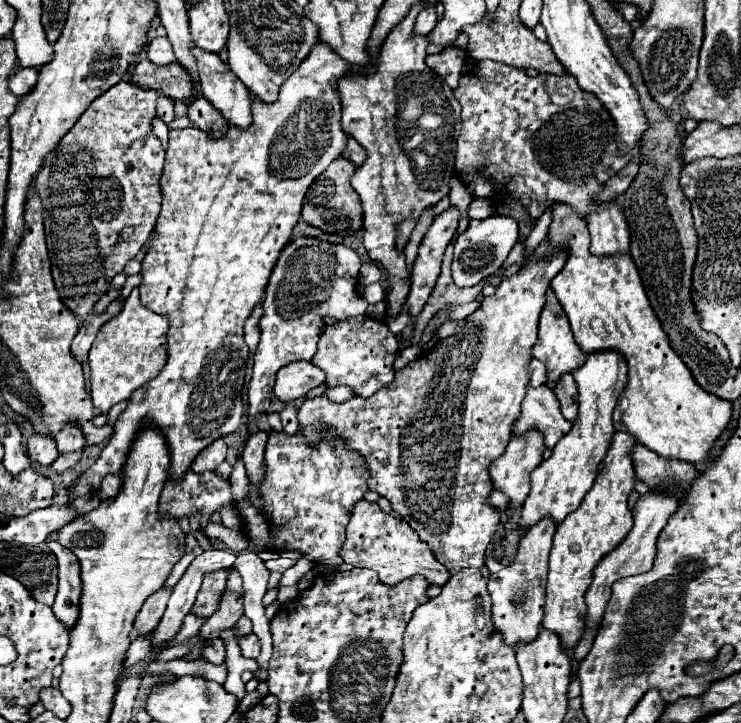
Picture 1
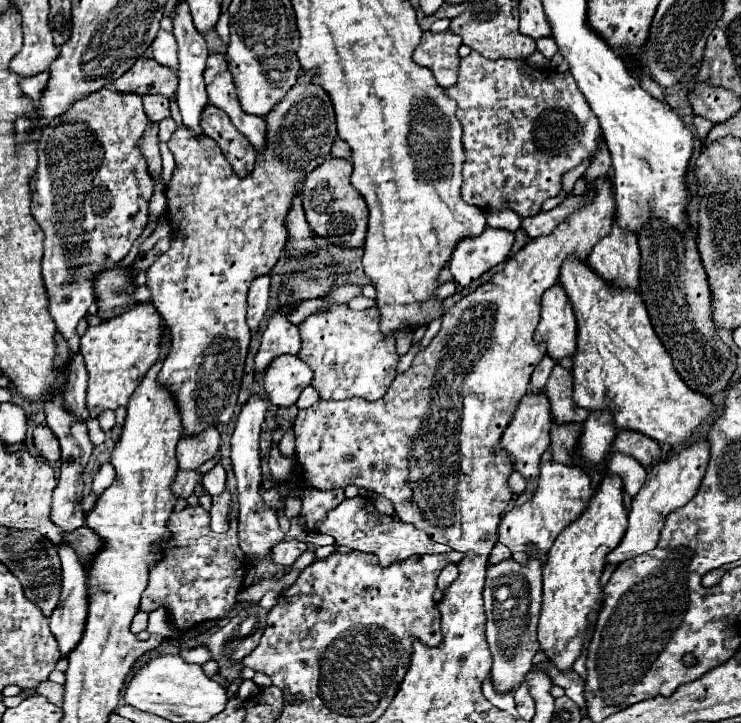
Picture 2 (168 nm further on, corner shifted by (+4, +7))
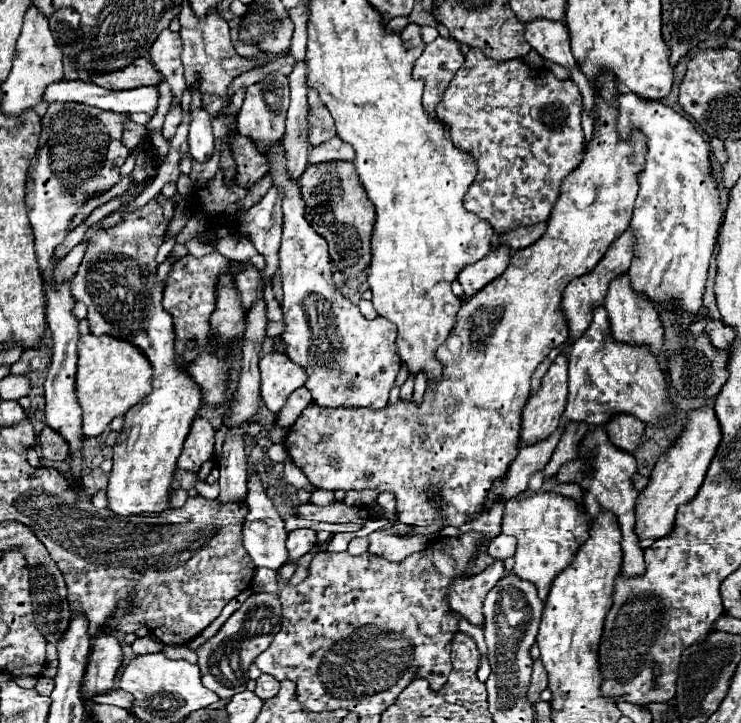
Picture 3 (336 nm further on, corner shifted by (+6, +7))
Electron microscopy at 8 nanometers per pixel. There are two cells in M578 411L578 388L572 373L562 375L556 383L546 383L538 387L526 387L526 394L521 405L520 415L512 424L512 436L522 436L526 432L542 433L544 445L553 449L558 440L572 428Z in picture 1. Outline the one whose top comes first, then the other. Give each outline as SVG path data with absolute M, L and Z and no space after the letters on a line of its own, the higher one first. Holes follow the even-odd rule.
M572 373L562 375L556 383L551 383L552 391L559 400L562 416L574 421L578 411L578 388Z
M549 383L526 387L520 415L512 424L513 437L530 431L540 432L544 437L544 445L553 449L571 428L572 423L562 416L558 397Z

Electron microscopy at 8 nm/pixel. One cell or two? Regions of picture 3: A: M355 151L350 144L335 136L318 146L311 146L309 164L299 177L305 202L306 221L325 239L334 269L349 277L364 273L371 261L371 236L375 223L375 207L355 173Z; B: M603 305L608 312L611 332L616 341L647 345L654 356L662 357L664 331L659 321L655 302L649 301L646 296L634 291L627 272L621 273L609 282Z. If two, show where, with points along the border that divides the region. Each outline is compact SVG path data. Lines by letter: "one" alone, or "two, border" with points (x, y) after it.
A: two, border (352, 162), (350, 160), (335, 159), (309, 164)
B: one

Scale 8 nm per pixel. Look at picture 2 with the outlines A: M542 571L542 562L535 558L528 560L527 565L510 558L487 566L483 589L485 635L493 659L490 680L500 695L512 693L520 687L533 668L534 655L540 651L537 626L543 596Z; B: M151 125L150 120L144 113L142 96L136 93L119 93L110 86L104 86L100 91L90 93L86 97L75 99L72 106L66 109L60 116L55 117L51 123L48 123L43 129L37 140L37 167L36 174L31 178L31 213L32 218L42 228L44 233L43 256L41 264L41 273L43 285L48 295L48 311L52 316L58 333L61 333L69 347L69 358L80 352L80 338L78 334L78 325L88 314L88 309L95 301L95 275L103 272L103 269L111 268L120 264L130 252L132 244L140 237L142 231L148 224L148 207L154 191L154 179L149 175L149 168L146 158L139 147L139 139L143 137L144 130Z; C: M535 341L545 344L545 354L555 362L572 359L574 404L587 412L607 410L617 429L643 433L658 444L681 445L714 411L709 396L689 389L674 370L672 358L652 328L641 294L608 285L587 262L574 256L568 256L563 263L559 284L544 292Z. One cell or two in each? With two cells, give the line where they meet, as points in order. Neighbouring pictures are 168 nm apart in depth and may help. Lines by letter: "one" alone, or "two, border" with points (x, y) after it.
A: one
B: one
C: two, border (559, 284), (567, 295), (575, 315), (577, 329), (576, 347), (571, 358)

